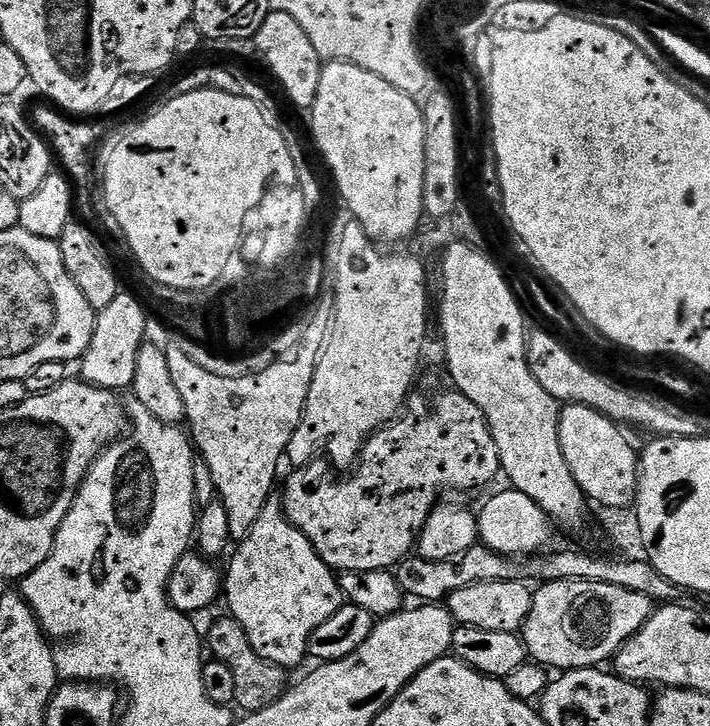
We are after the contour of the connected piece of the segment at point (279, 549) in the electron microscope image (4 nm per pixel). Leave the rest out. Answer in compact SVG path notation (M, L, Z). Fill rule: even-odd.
M274 494L262 506L262 514L258 514L258 522L254 522L254 530L246 534L246 538L235 545L231 553L232 561L228 564L228 572L224 576L223 595L228 596L228 608L232 619L239 622L242 630L246 630L246 638L250 638L250 646L266 662L276 664L285 670L293 670L308 656L310 634L326 622L326 618L334 618L338 610L343 608L346 599L337 573L329 568L326 562L314 550L310 538L302 534L284 515L284 501Z

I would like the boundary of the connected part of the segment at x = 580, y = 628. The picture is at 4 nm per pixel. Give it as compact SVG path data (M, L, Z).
M590 580L550 581L539 585L533 593L532 606L520 635L529 657L550 670L572 671L593 668L611 661L617 652L649 620L654 602L648 596L624 587Z

